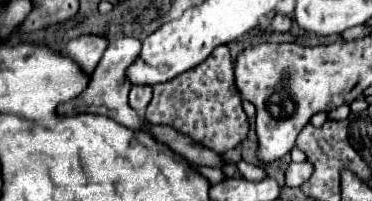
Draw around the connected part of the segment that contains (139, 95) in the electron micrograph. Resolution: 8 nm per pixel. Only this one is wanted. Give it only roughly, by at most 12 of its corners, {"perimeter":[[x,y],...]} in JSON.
{"perimeter":[[134,85],[130,107],[140,115],[152,99],[152,87]]}

